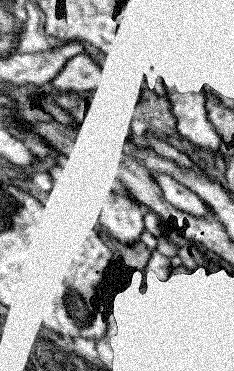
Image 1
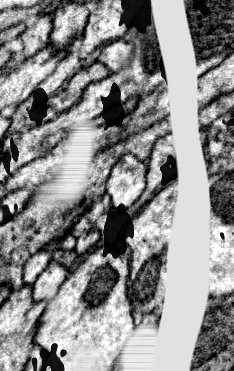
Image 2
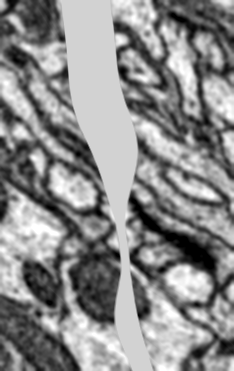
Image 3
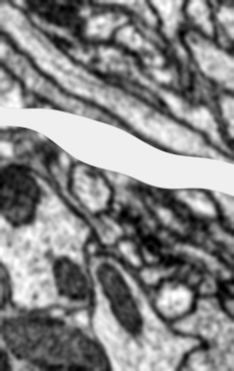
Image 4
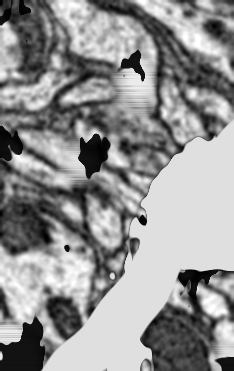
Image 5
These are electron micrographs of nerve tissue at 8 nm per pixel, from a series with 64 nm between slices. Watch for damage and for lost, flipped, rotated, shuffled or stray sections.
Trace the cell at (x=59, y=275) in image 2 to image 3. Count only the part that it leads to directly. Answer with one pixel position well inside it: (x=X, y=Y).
(x=191, y=284)

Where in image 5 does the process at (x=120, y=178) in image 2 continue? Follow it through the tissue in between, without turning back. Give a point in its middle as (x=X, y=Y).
(x=105, y=225)

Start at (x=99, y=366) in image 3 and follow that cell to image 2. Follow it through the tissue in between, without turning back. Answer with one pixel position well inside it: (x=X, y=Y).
(x=87, y=325)

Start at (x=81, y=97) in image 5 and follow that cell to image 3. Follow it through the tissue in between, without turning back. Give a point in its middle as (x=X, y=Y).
(x=131, y=63)

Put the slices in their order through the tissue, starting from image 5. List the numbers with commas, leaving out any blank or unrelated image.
5, 1, 3, 4, 2

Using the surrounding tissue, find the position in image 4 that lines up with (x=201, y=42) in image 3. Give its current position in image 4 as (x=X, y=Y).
(x=193, y=19)

